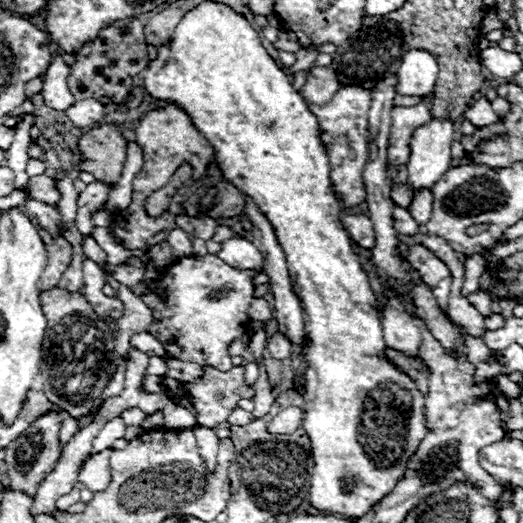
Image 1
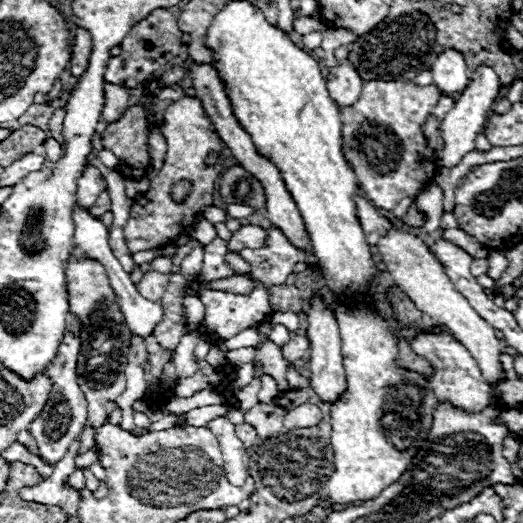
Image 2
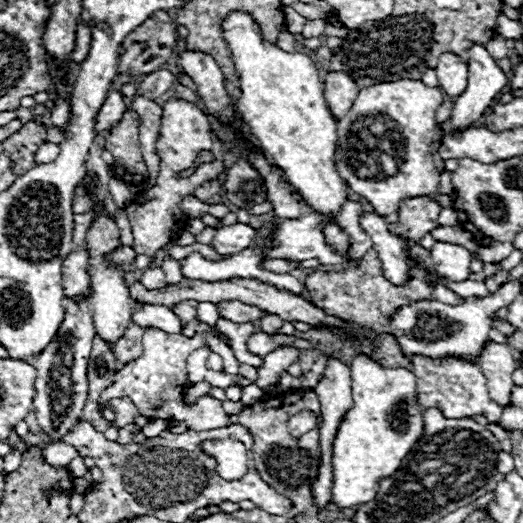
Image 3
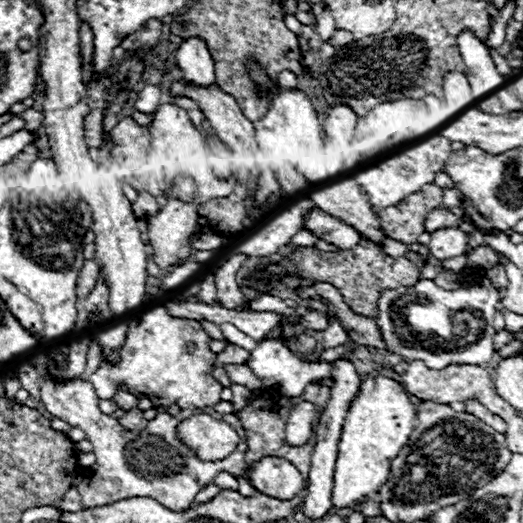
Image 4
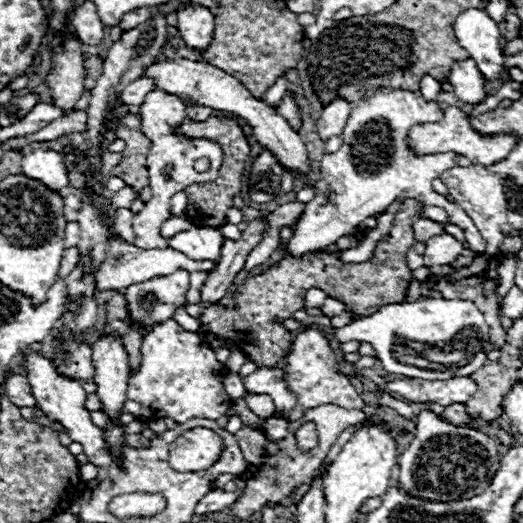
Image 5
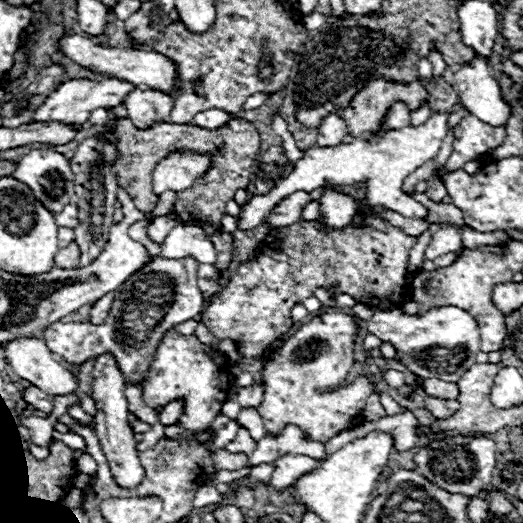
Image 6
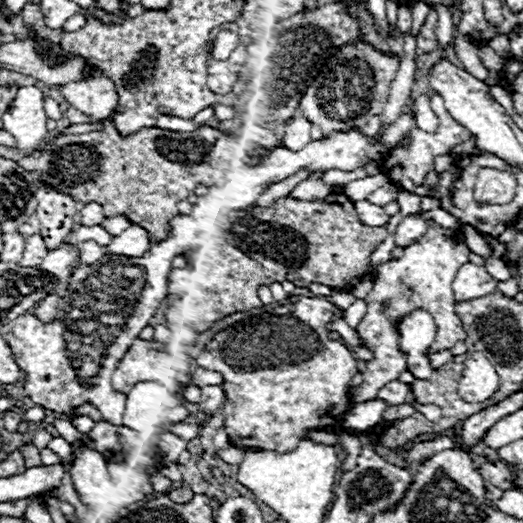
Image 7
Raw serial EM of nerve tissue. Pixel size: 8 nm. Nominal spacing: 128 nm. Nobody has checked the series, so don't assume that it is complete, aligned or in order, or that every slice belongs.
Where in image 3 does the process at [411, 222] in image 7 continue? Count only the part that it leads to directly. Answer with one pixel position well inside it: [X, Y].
[454, 263]

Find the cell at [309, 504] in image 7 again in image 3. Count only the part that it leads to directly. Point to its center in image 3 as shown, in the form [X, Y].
[385, 422]

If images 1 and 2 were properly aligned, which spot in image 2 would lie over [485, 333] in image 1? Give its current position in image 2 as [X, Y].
[509, 327]

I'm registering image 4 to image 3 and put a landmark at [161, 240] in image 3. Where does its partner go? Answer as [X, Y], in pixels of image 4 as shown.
[177, 256]

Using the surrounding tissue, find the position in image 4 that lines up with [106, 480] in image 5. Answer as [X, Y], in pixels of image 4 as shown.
[104, 462]

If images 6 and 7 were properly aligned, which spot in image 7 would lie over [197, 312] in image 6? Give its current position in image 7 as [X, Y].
[157, 314]

